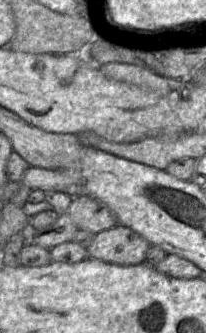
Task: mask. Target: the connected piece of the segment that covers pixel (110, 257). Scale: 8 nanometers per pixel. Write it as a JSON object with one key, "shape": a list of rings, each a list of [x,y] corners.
{"shape":[[[117,224],[97,233],[87,251],[90,258],[129,266],[146,262],[150,247],[151,244],[140,234]]]}

